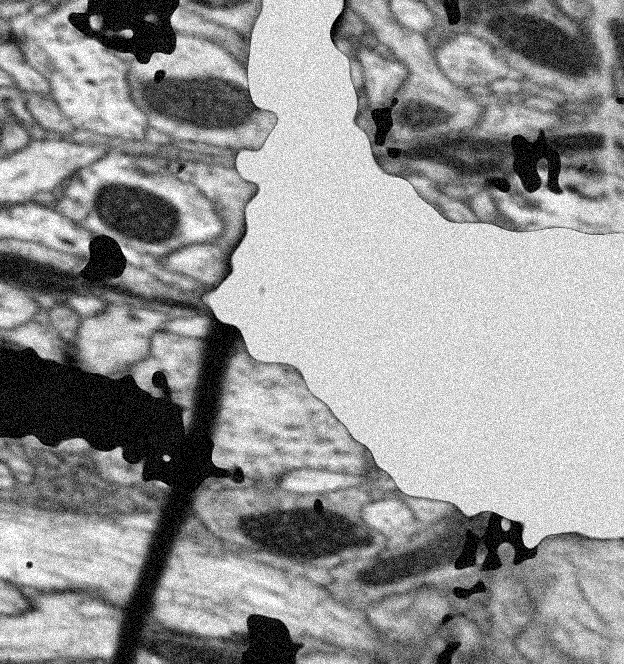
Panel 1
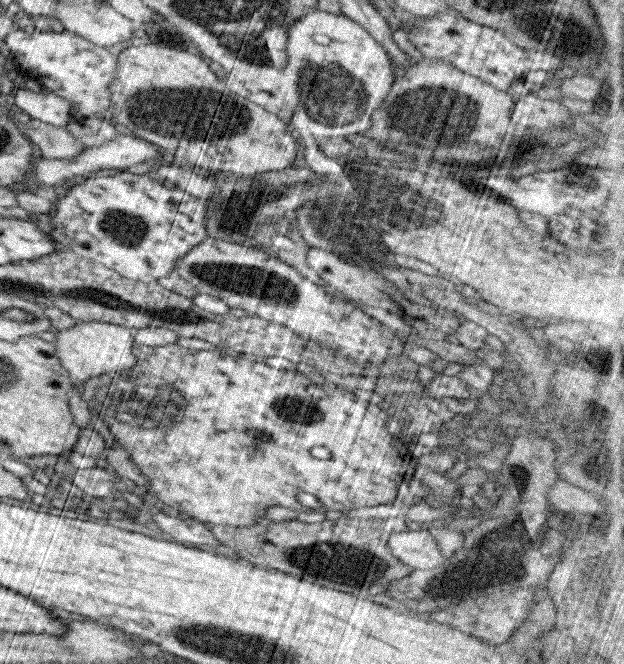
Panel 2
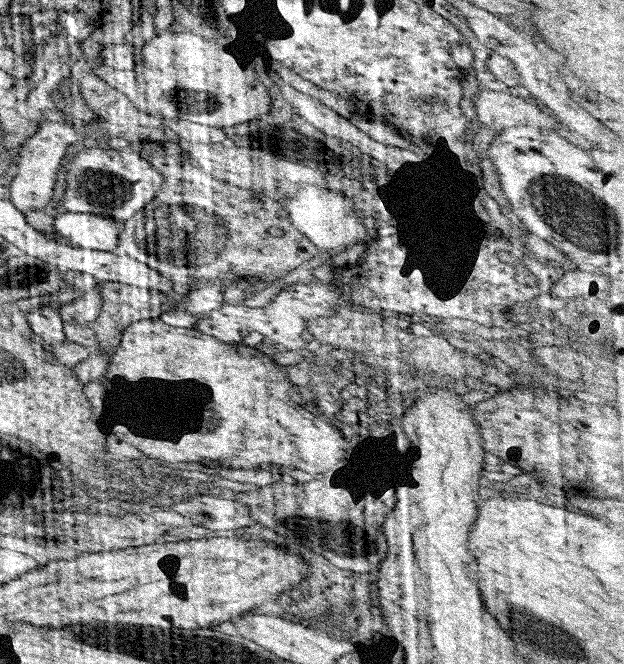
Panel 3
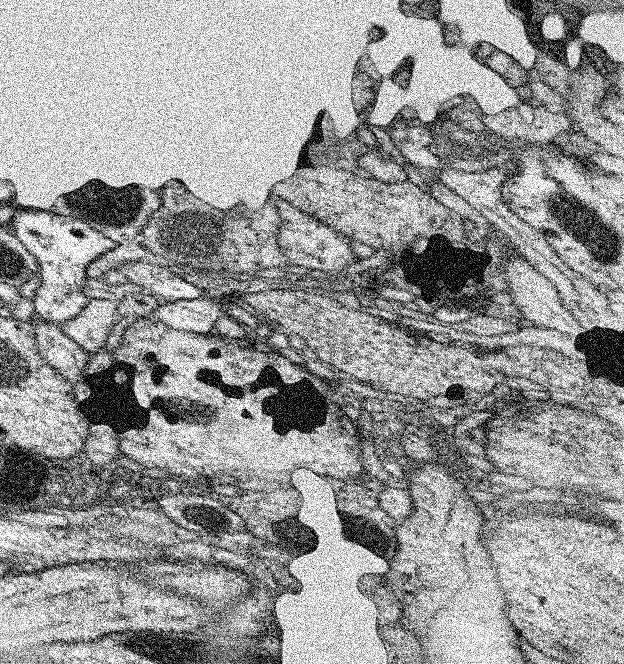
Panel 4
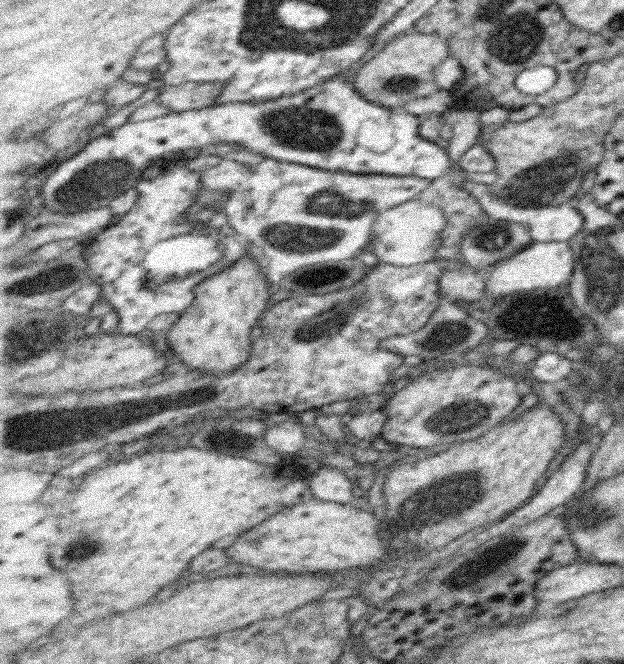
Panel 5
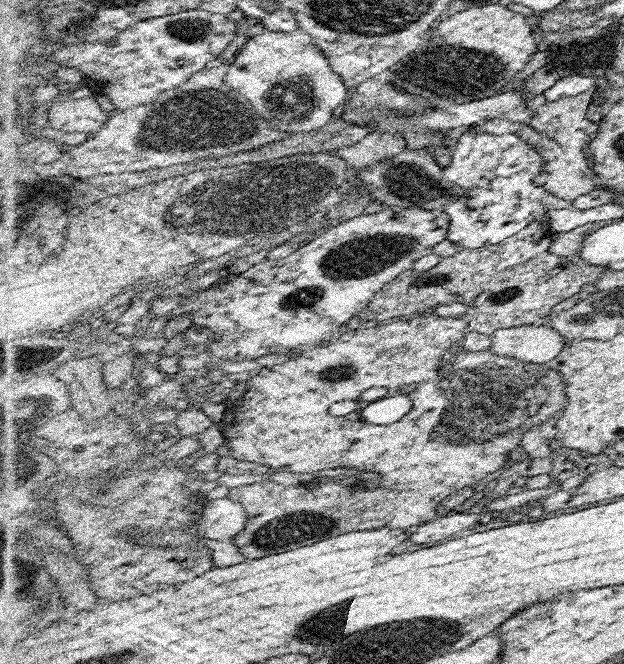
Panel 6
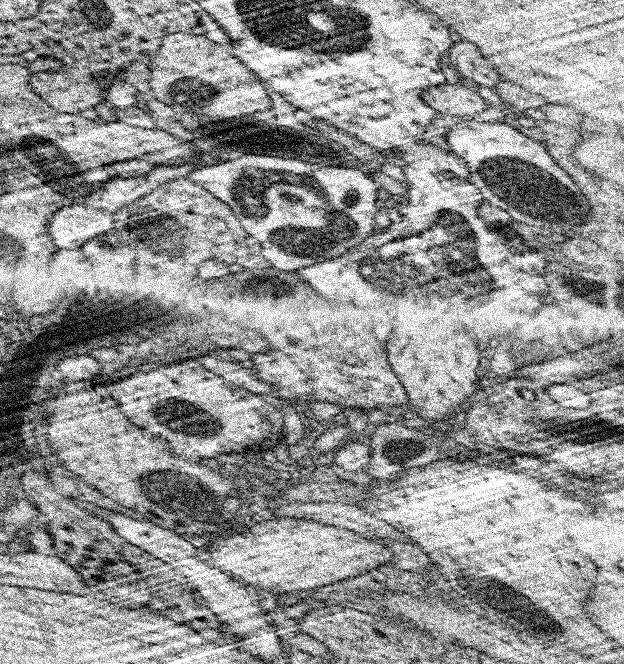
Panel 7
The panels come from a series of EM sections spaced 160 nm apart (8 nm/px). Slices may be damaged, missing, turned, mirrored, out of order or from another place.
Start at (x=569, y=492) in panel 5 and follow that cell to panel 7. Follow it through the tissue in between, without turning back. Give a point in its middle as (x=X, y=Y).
(x=230, y=601)

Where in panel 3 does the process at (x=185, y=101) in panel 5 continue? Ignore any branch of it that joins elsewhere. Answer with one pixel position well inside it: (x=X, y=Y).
(x=499, y=109)

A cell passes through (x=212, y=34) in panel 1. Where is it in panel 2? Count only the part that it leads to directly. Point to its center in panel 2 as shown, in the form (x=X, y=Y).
(x=122, y=0)

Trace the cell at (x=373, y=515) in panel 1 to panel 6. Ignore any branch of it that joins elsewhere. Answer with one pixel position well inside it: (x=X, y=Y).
(x=222, y=520)

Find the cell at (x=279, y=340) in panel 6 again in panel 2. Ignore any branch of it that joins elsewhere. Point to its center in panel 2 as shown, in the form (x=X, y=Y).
(x=243, y=278)

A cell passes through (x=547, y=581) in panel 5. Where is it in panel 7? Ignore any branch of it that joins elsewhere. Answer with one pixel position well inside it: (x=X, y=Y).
(x=47, y=573)

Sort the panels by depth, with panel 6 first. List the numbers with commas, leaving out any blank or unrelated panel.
6, 2, 1, 4, 3, 7, 5

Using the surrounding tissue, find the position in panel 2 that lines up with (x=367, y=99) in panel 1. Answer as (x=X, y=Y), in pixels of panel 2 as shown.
(x=388, y=89)

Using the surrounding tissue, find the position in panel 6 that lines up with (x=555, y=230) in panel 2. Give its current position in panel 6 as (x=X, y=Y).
(x=70, y=229)

